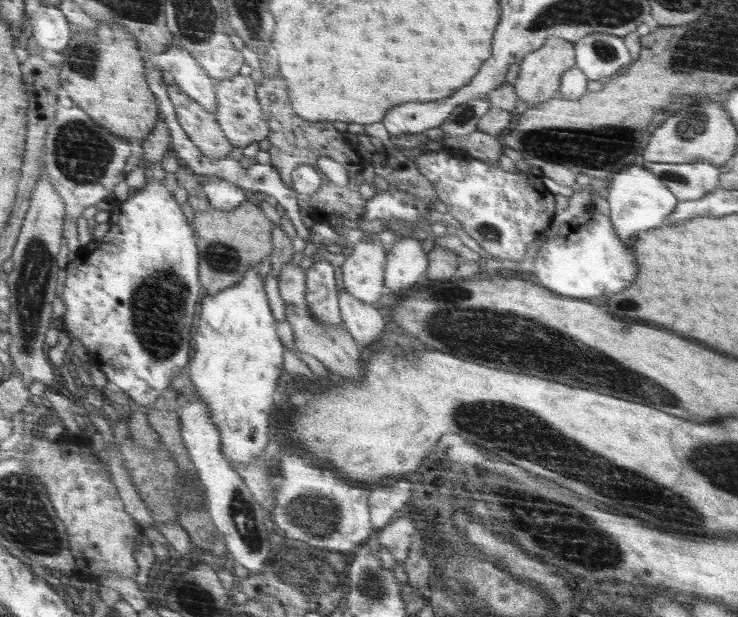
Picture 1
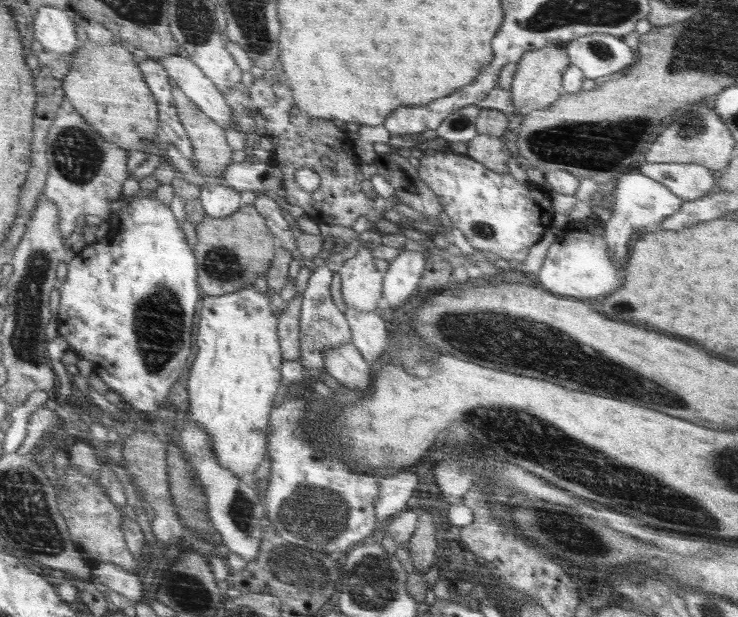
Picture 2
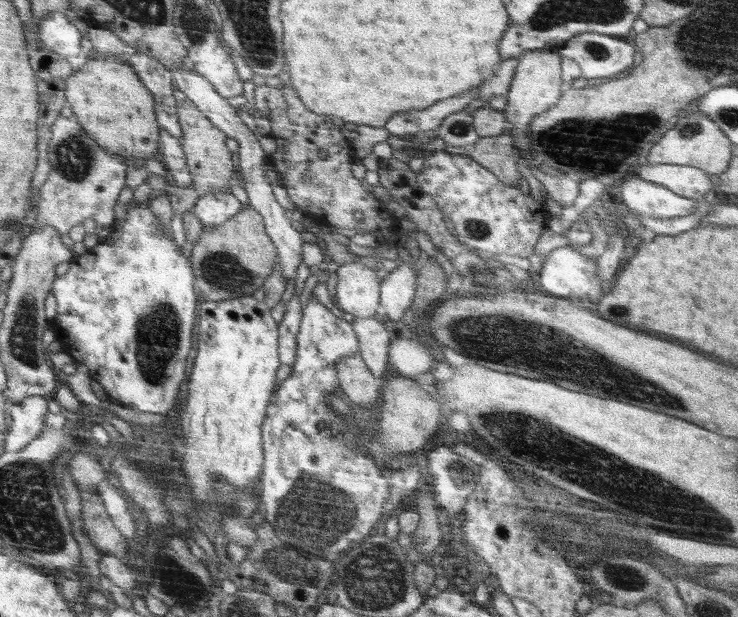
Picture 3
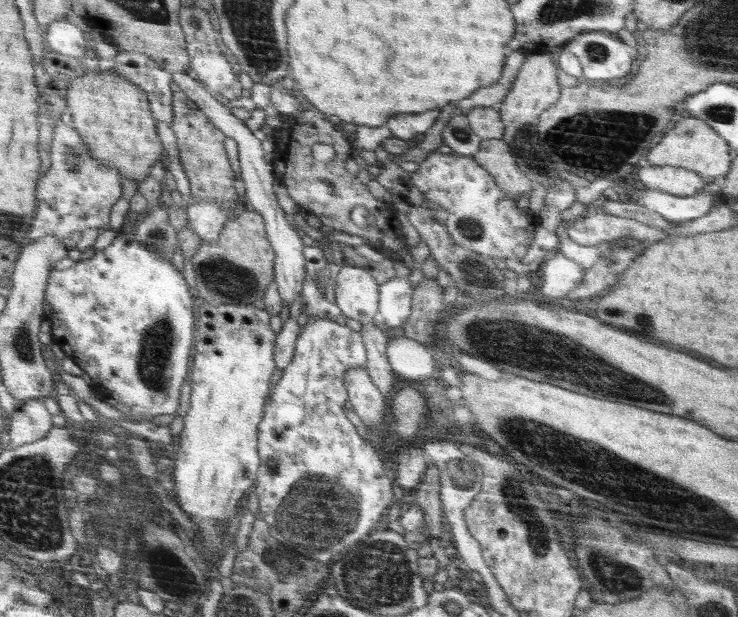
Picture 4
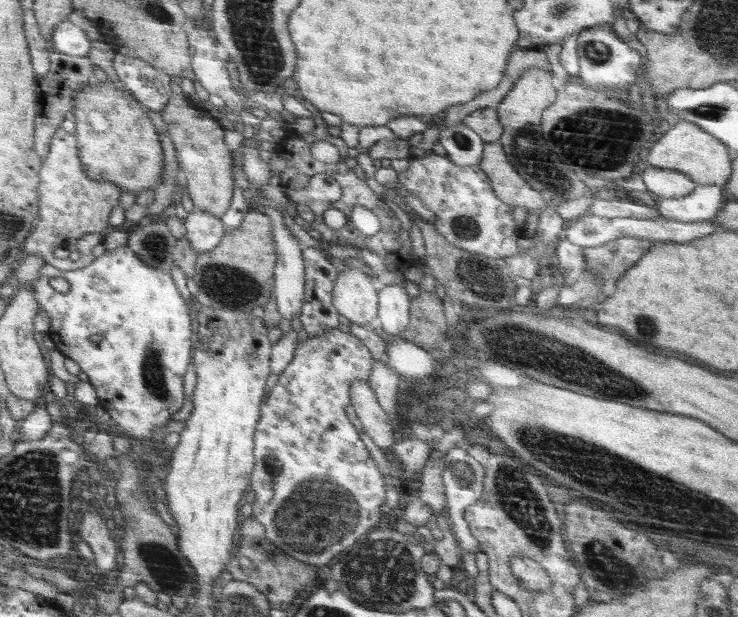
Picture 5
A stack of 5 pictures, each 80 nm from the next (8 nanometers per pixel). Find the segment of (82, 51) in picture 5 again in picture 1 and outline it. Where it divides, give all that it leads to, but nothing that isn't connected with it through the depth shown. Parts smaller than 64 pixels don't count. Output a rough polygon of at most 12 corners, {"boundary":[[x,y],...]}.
{"boundary":[[40,2],[31,19],[38,46],[62,52],[73,33],[57,5]]}

